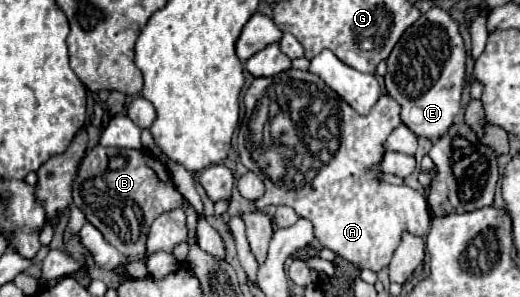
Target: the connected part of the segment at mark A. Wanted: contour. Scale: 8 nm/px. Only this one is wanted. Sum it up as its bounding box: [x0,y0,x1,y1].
[239,71,431,271]

